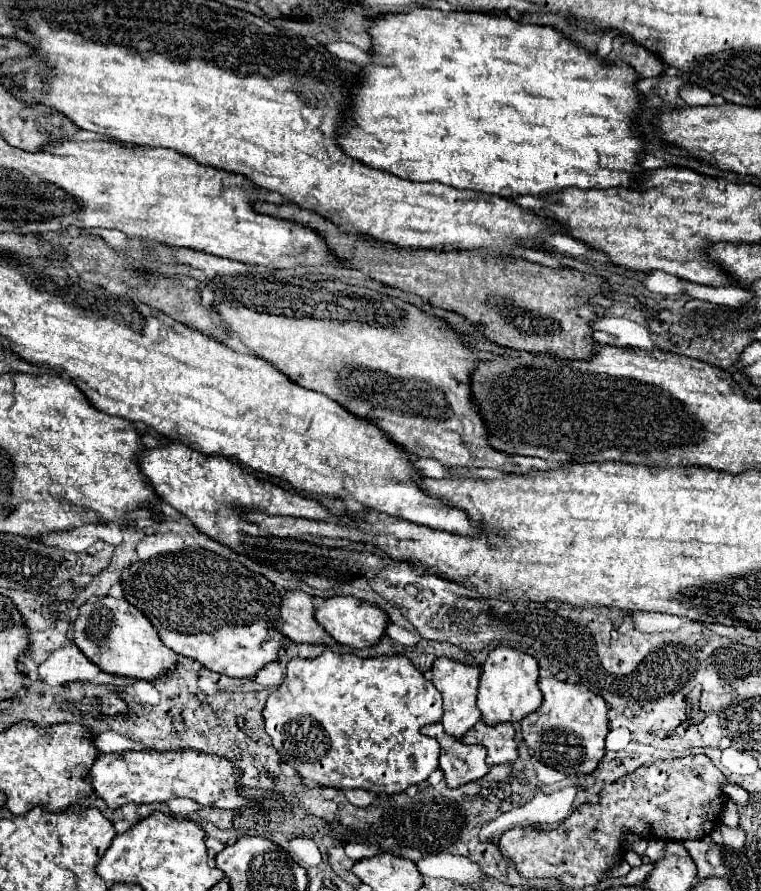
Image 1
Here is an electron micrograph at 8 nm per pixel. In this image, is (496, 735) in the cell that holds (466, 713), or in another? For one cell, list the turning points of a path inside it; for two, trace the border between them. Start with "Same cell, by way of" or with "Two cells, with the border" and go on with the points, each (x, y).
Two cells, with the border (460, 740), (460, 738), (463, 738), (478, 722), (481, 721)

